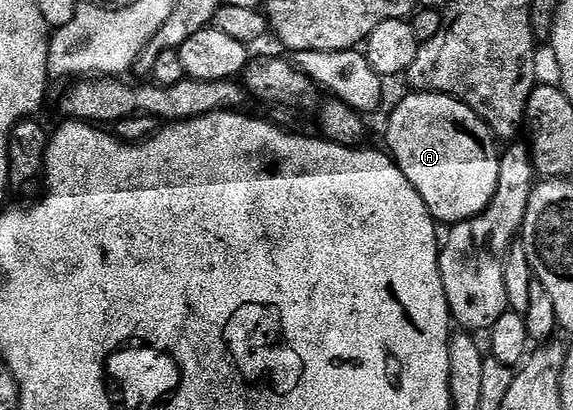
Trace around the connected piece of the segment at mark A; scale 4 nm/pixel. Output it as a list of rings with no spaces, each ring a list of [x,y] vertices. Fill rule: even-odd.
[[[410,93],[407,96],[407,99],[399,101],[398,108],[391,113],[390,120],[386,123],[386,147],[390,150],[387,151],[389,158],[394,160],[400,173],[408,177],[412,189],[420,193],[430,216],[439,224],[453,225],[476,217],[490,204],[491,197],[496,193],[498,180],[499,156],[493,155],[486,144],[486,124],[479,119],[477,113],[468,109],[468,105],[447,95]]]

